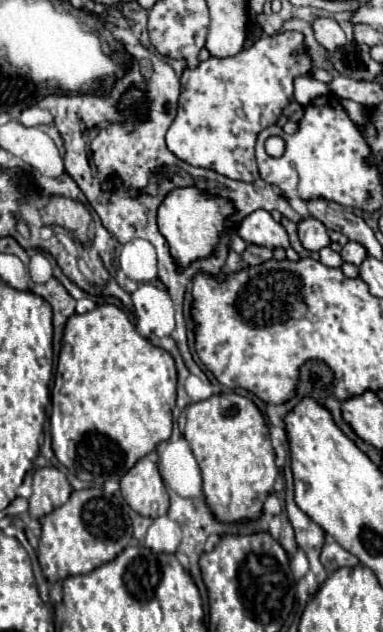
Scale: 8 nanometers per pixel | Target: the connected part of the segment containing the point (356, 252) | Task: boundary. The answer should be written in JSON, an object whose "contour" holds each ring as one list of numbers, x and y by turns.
{"contour":[[347,243,347,245,341,249,341,259,347,261,347,263,361,265,365,257,367,257,367,253,363,251,363,245,359,245,359,243]]}

